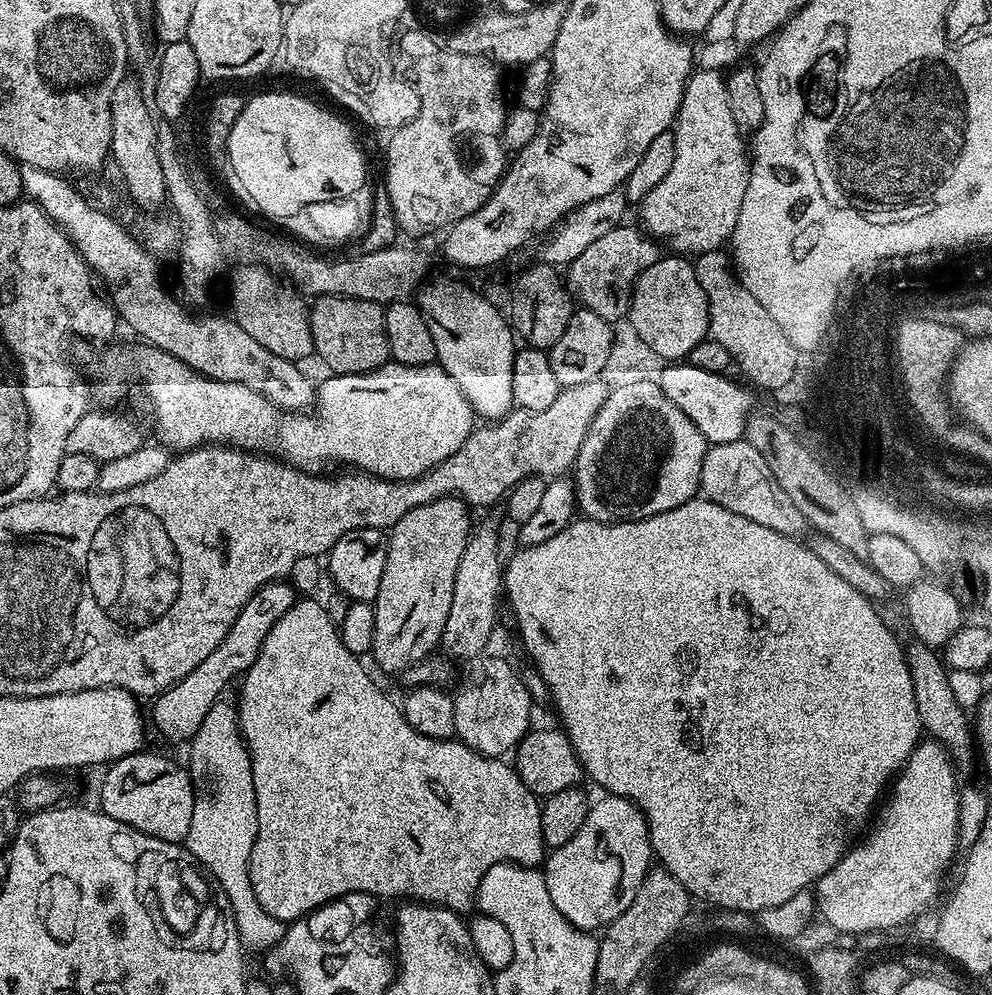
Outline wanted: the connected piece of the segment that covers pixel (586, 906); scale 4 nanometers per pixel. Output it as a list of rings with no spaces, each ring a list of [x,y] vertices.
[[[608,794],[603,798],[605,800],[597,804],[595,801],[589,807],[586,822],[582,822],[578,834],[574,834],[566,846],[551,849],[542,864],[546,890],[550,890],[550,902],[558,906],[558,914],[581,930],[603,929],[612,924],[614,918],[621,916],[626,906],[634,902],[634,894],[638,894],[654,860],[652,843],[648,840],[648,821],[640,813],[640,807],[622,796]]]

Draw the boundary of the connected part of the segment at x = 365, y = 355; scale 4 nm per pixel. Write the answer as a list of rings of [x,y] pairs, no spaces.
[[[317,296],[311,305],[308,321],[316,347],[315,355],[324,359],[329,373],[345,376],[355,372],[372,372],[389,363],[386,322],[381,305],[345,296]]]

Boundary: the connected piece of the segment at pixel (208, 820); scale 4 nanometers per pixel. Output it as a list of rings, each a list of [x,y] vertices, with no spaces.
[[[221,698],[210,706],[210,714],[202,722],[190,741],[192,757],[186,763],[189,776],[212,776],[212,789],[197,795],[194,818],[190,818],[190,830],[186,852],[201,865],[205,873],[218,885],[228,900],[236,919],[236,929],[245,949],[260,952],[275,948],[284,937],[285,921],[274,918],[262,910],[262,902],[254,898],[254,886],[250,886],[248,863],[258,834],[258,806],[254,794],[252,757],[242,739],[238,708],[227,698]]]

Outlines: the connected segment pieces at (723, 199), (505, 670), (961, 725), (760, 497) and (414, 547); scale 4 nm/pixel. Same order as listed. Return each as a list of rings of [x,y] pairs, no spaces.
[[[704,68],[701,72],[700,69],[693,71],[684,87],[682,102],[680,103],[680,109],[676,115],[676,123],[674,125],[674,162],[670,166],[670,171],[666,173],[666,178],[662,178],[662,182],[658,182],[658,186],[654,186],[654,190],[650,190],[650,194],[646,194],[646,198],[639,201],[638,204],[641,220],[639,223],[642,225],[643,231],[657,241],[663,242],[665,245],[668,243],[669,246],[672,247],[669,249],[675,250],[680,254],[699,254],[702,252],[709,252],[715,248],[723,249],[725,245],[731,241],[732,231],[736,228],[736,223],[738,222],[738,210],[742,210],[742,198],[746,198],[749,167],[750,152],[746,147],[745,137],[738,130],[738,126],[730,114],[728,95],[726,94],[725,77],[723,75],[719,76],[719,74],[712,68]]]
[[[484,654],[471,665],[468,677],[464,680],[464,685],[454,692],[454,726],[456,736],[460,743],[467,744],[475,752],[480,752],[484,756],[495,756],[504,758],[515,749],[520,740],[533,727],[532,707],[534,701],[524,685],[523,675],[512,669],[512,664],[508,660],[503,660],[500,656],[488,656]]]
[[[912,640],[911,643],[905,645],[905,657],[907,660],[907,669],[910,672],[911,684],[914,686],[914,700],[918,709],[918,716],[921,727],[934,739],[937,743],[943,745],[945,751],[948,752],[955,767],[963,770],[968,767],[973,758],[976,758],[976,748],[974,745],[974,734],[972,726],[968,717],[968,720],[959,704],[956,700],[956,694],[950,684],[949,671],[945,666],[943,659],[939,656],[939,653],[920,641]]]
[[[745,438],[709,447],[702,462],[699,491],[703,499],[734,514],[742,514],[742,518],[750,518],[750,522],[758,522],[758,526],[770,526],[770,530],[778,530],[783,536],[799,537],[799,532],[806,528],[801,510],[779,486],[778,478],[774,478],[762,454]]]
[[[447,496],[444,500],[426,502],[414,510],[410,510],[410,514],[402,514],[402,518],[398,518],[398,522],[387,533],[386,570],[382,570],[382,586],[378,586],[378,594],[374,601],[374,642],[370,653],[371,659],[376,659],[376,664],[382,671],[407,673],[413,664],[419,664],[429,659],[435,653],[432,651],[438,648],[446,626],[446,618],[450,618],[450,602],[454,599],[454,577],[458,574],[458,561],[462,559],[462,550],[466,550],[466,542],[472,535],[474,527],[474,520],[468,517],[468,512],[470,513],[469,505],[464,501],[457,500],[455,496]]]

